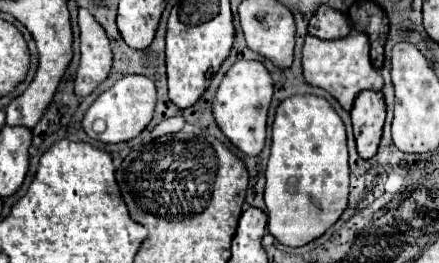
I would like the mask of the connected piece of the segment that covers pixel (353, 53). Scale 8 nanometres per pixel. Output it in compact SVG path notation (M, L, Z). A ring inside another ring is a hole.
M350 33L346 39L336 41L322 41L316 37L306 37L304 49L302 49L302 65L304 65L304 79L320 89L326 89L332 93L342 109L350 111L354 99L358 93L372 89L380 91L384 85L382 75L372 67L370 63L370 41L364 33Z

